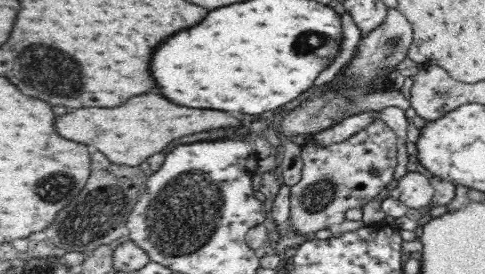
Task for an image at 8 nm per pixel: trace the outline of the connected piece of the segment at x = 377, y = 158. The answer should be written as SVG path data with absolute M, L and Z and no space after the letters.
M378 117L367 128L355 133L351 138L329 147L310 145L307 139L301 157L304 167L302 179L290 187L290 223L299 233L316 233L335 223L345 221L345 211L351 208L363 207L371 199L375 199L382 189L394 184L394 171L397 166L397 135L389 128L381 117Z

